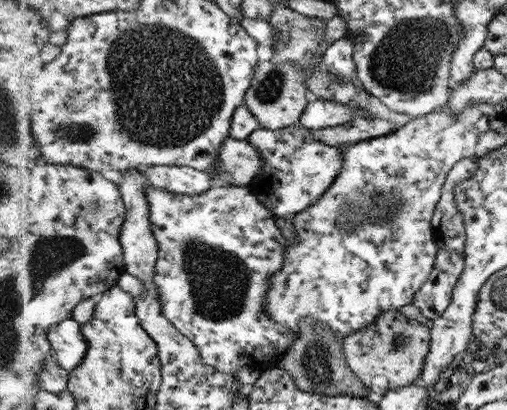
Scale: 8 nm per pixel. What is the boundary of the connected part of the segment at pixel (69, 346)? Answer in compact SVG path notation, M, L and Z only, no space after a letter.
M71 318L51 327L49 333L55 359L66 370L77 370L90 351L90 341L83 332L83 324Z

